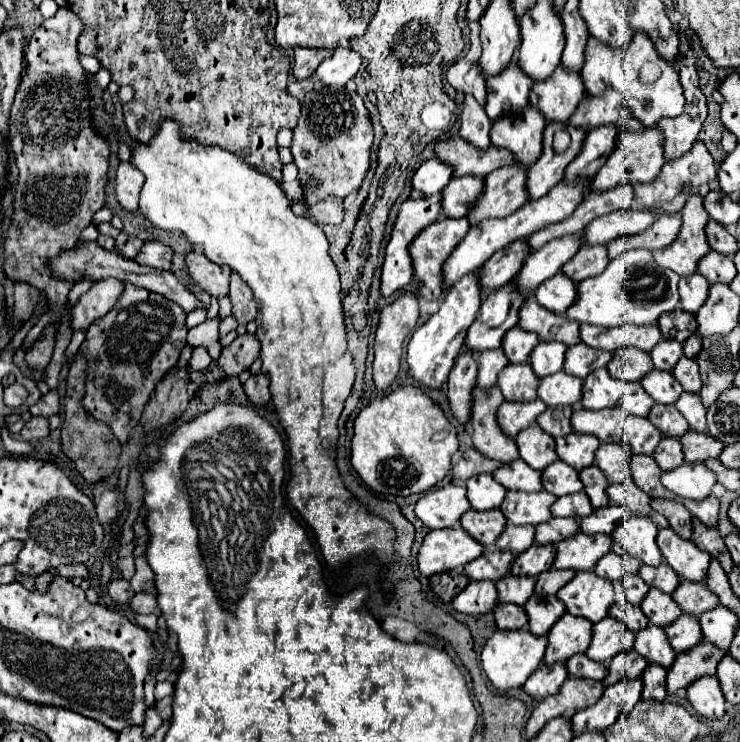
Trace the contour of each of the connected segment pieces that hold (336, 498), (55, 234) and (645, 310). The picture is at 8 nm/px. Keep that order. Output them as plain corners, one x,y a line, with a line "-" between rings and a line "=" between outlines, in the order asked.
164,119
148,143
136,141
130,163
146,177
140,191
138,211
162,231
182,233
194,247
218,265
230,265
254,291
258,303
256,337
262,345
262,371
270,377
272,403
288,435
290,449
290,481
288,499
300,511
302,519
316,531
322,555
330,567
340,569
362,553
374,553
388,563
392,559
392,527
384,519
366,513
346,491
336,463
334,445
338,441
338,419
344,403
352,393
354,365
346,347
346,325
340,297
340,277
328,255
328,239
324,231
308,217
292,213
280,183
256,167
248,167
244,159
220,147
202,145
188,139
180,131
180,123
=
68,5
60,7
54,17
46,19
42,27
32,35
28,45
28,73
20,83
20,91
16,93
10,117
10,149
14,153
18,165
18,185
14,199
14,217
12,229
6,233
4,241
4,271
12,281
26,281
38,289
46,291
50,301
48,313
56,313
66,305
66,297
72,281
58,281
50,275
46,261
56,257
60,251
70,249
80,239
80,231
90,225
92,215
104,207
106,195
104,187
108,183
108,143
94,133
90,127
88,111
90,97
86,87
84,69
78,63
76,43
82,33
84,23
70,11
=
634,249
608,263
606,271
584,279
578,285
578,297
566,311
568,321
590,323
600,327
618,327
624,323
632,325
654,325
662,313
676,311
678,299
678,275
672,269
656,265
648,249

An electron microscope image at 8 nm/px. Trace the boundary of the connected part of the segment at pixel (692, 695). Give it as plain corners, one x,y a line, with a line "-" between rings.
700,677
688,687
688,701
696,709
698,715
706,719
720,719
724,715
724,695
720,691
718,679
712,677

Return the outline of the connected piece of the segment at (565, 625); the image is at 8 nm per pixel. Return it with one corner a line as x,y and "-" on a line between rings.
564,613
548,633
544,665
568,661
578,653
586,653
590,639
592,639
592,623
588,619
580,619

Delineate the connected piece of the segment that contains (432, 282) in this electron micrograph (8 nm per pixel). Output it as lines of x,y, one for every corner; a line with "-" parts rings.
438,219
434,221
428,229
422,229
418,233
418,237
408,245
408,253
412,257
412,267
414,267
414,279
420,281
418,293
424,299
438,299
442,295
442,263
450,257
450,253
456,249
456,245
464,239
464,235
468,233
470,225
468,219

